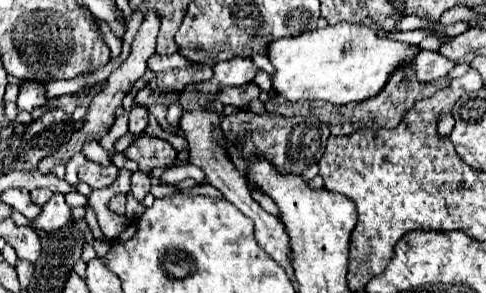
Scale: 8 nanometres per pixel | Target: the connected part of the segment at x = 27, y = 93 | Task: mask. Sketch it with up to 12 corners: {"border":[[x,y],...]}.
{"border":[[24,80],[16,104],[32,112],[46,104],[46,88]]}

